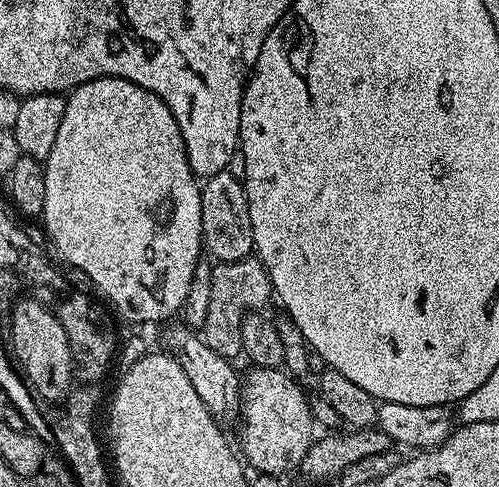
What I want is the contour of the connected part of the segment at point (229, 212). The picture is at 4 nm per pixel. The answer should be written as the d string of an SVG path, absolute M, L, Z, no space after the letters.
M229 170L208 176L200 185L199 193L199 219L200 233L205 248L209 248L208 255L215 260L240 263L248 259L248 254L254 249L254 232L251 229L250 204L247 201L246 187L238 175L233 176Z

